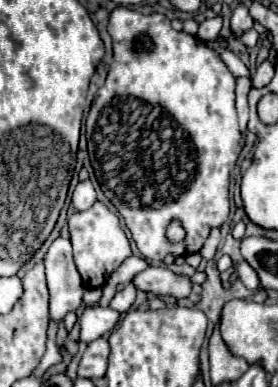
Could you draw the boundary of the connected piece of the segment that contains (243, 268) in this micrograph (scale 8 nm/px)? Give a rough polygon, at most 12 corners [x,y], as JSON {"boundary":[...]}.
{"boundary":[[247,262],[237,264],[237,274],[249,290],[259,288],[259,276]]}

